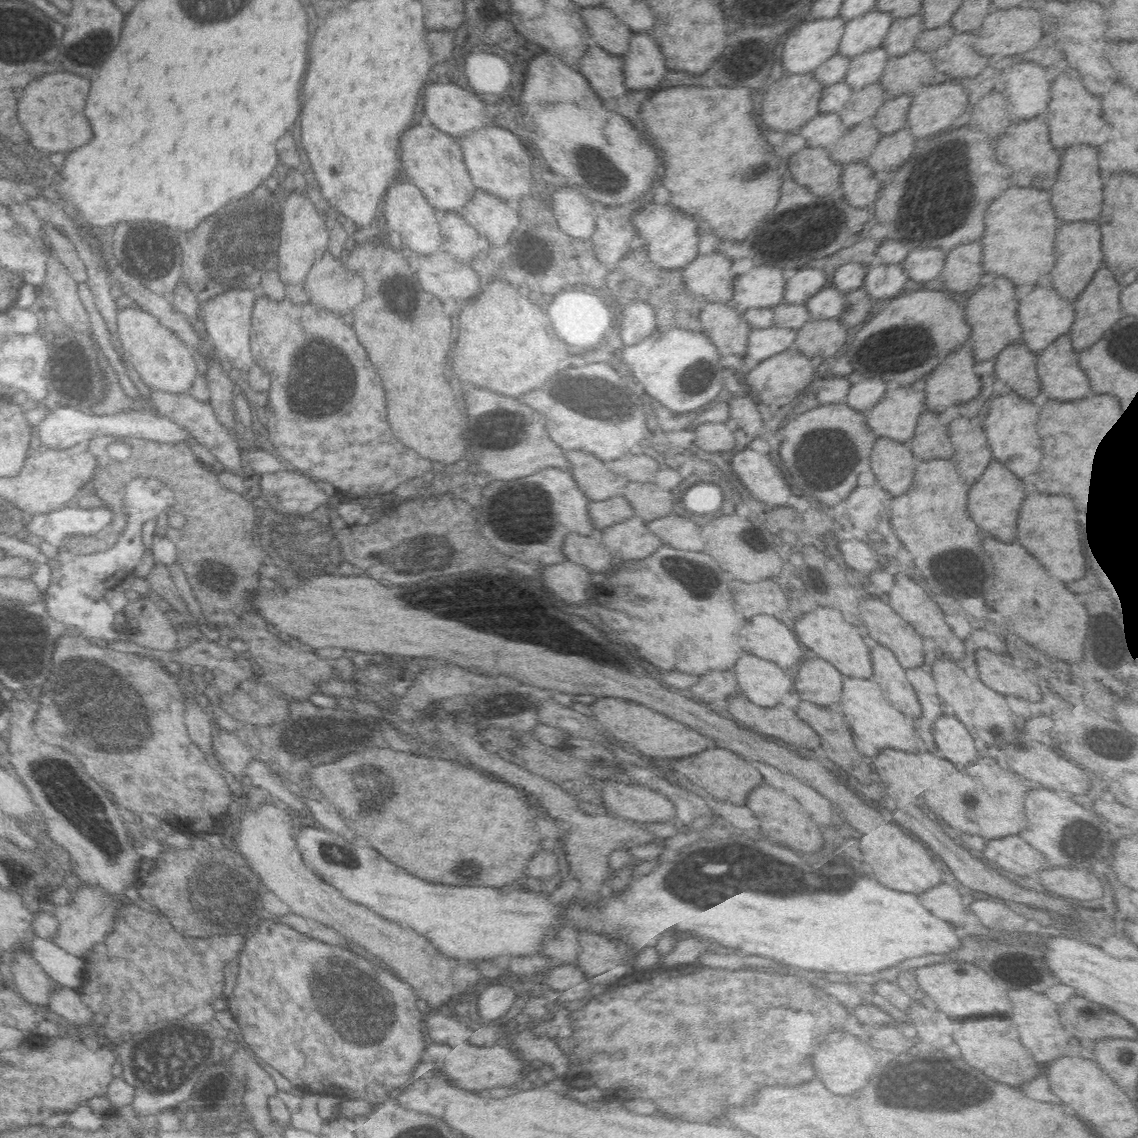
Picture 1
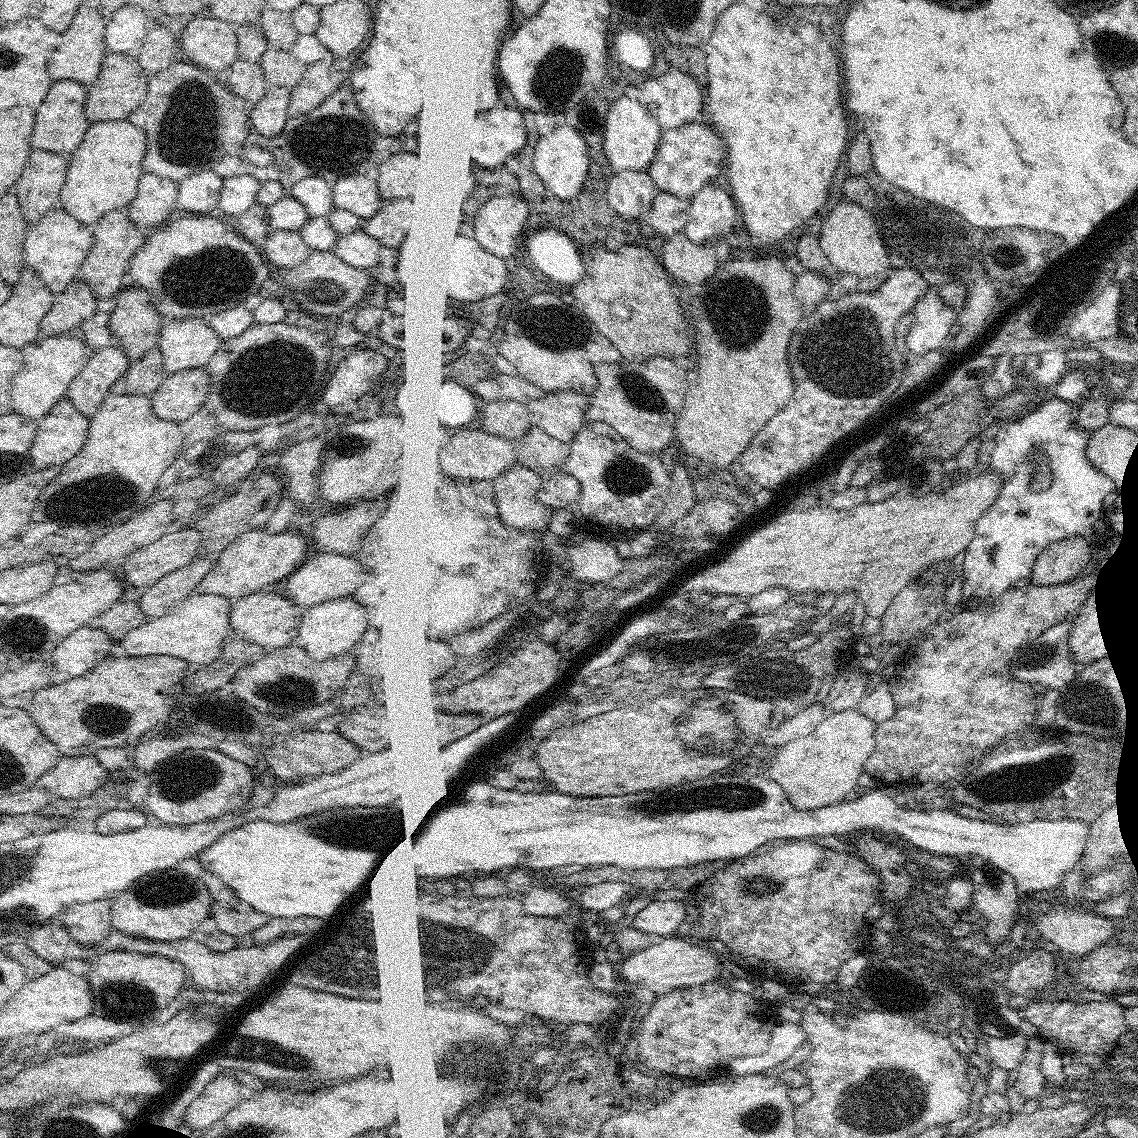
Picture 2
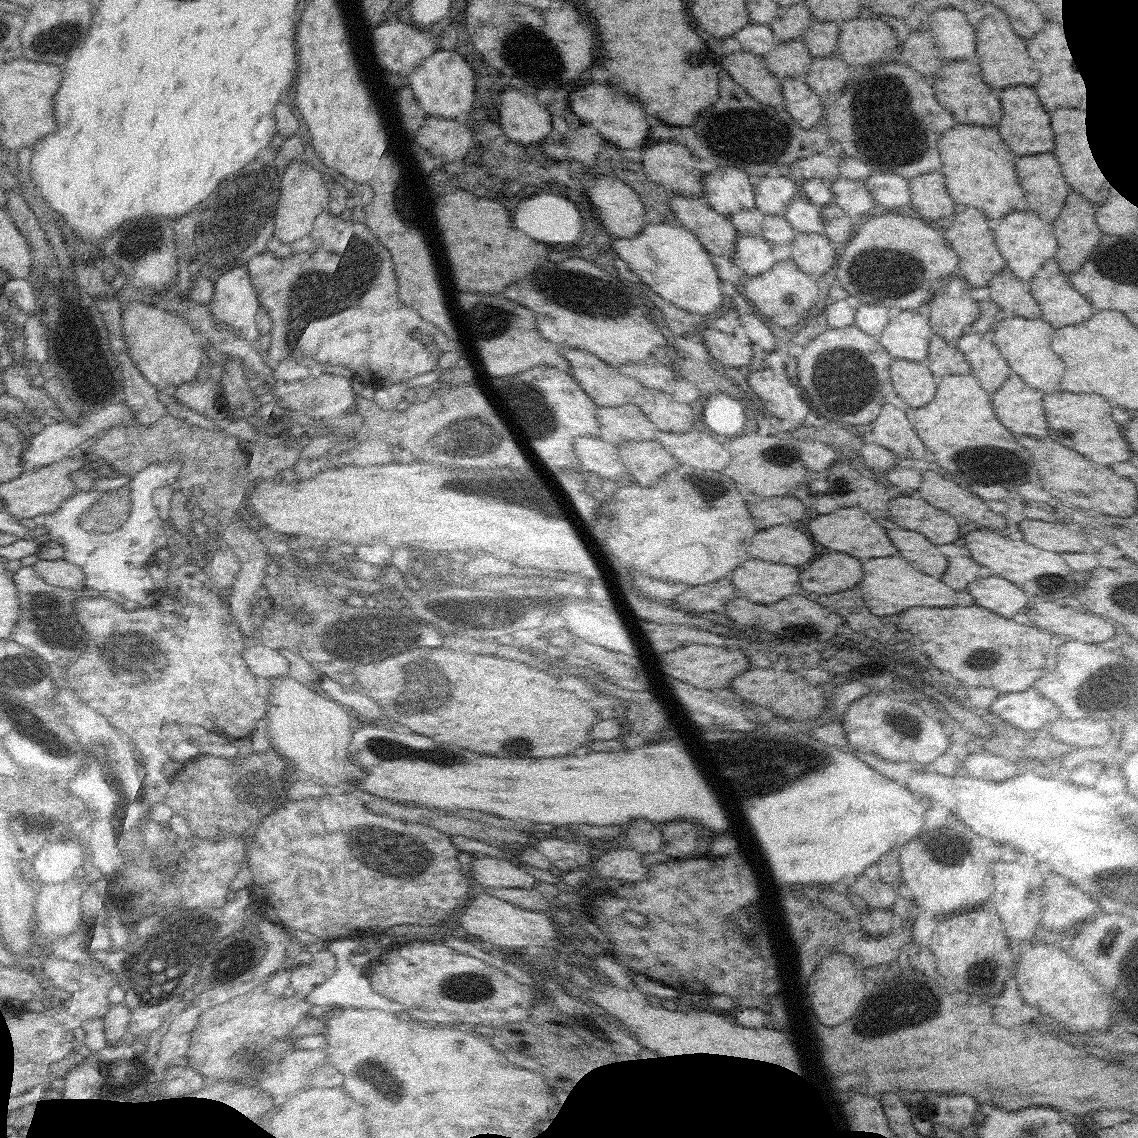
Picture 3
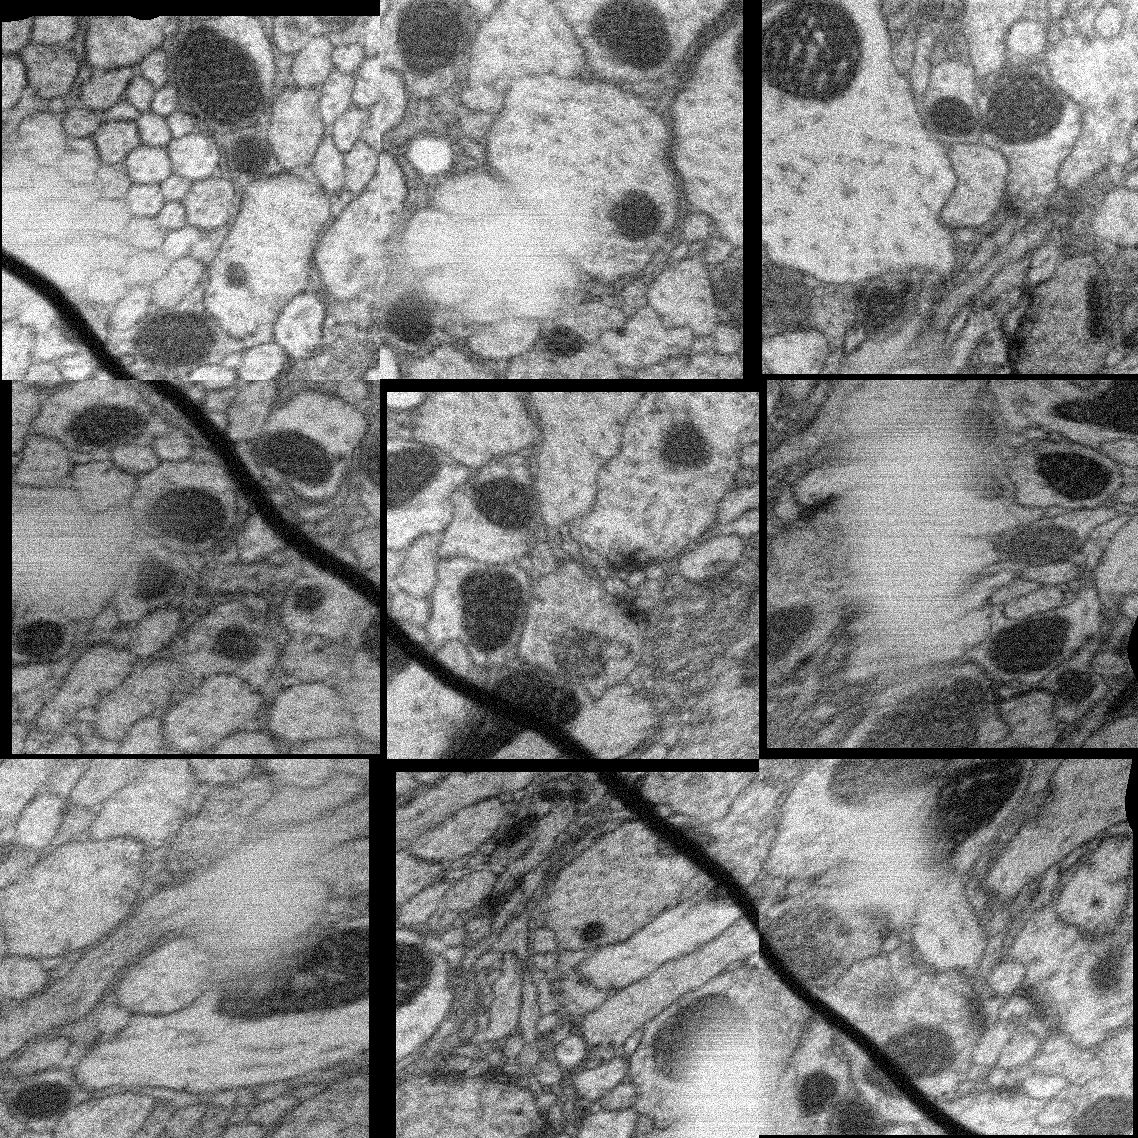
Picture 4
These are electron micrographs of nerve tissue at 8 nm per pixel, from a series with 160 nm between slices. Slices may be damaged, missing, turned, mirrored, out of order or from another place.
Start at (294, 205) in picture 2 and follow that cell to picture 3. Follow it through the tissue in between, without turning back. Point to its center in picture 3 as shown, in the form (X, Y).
(804, 215)

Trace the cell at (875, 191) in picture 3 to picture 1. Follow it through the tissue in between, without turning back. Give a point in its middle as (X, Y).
(925, 264)

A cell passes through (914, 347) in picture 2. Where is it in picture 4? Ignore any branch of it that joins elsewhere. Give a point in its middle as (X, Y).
(795, 358)

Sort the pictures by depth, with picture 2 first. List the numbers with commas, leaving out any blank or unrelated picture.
2, 3, 1, 4

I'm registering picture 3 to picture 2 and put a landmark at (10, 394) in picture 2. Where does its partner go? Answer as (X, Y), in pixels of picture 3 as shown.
(1063, 375)

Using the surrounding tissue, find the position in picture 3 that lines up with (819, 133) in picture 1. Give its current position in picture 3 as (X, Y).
(755, 33)

